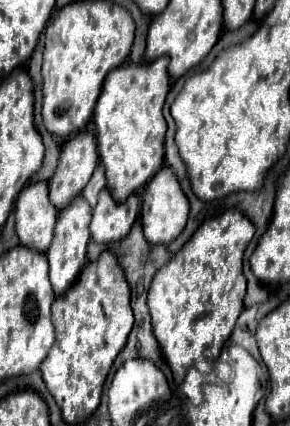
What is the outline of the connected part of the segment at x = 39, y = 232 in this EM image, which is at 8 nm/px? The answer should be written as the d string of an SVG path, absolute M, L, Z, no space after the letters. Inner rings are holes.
M48 182L28 184L16 200L16 234L20 244L42 254L50 246L58 210L48 200Z

